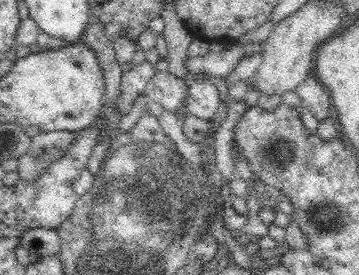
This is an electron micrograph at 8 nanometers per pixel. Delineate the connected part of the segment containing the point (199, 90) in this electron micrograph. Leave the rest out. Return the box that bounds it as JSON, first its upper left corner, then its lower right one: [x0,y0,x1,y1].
[183,77,219,121]

